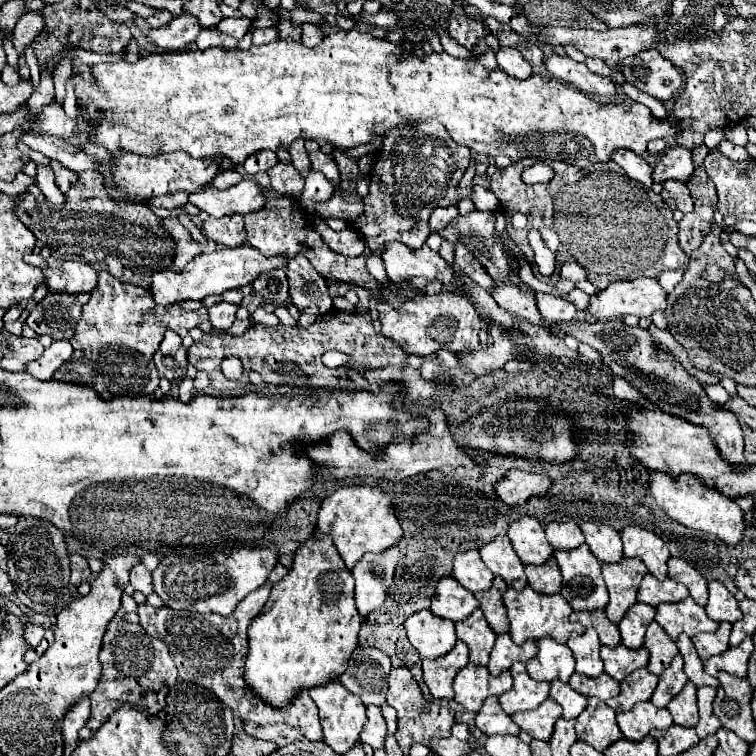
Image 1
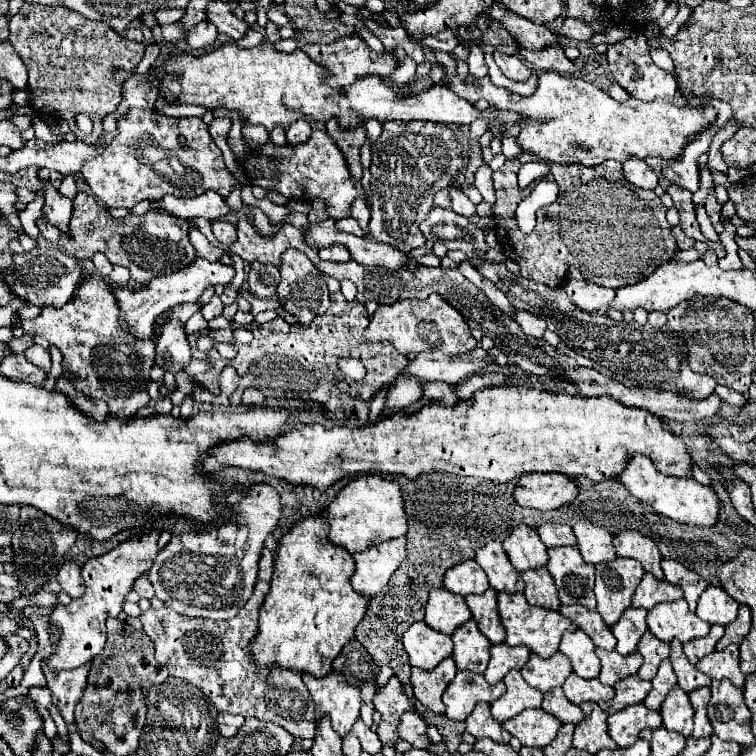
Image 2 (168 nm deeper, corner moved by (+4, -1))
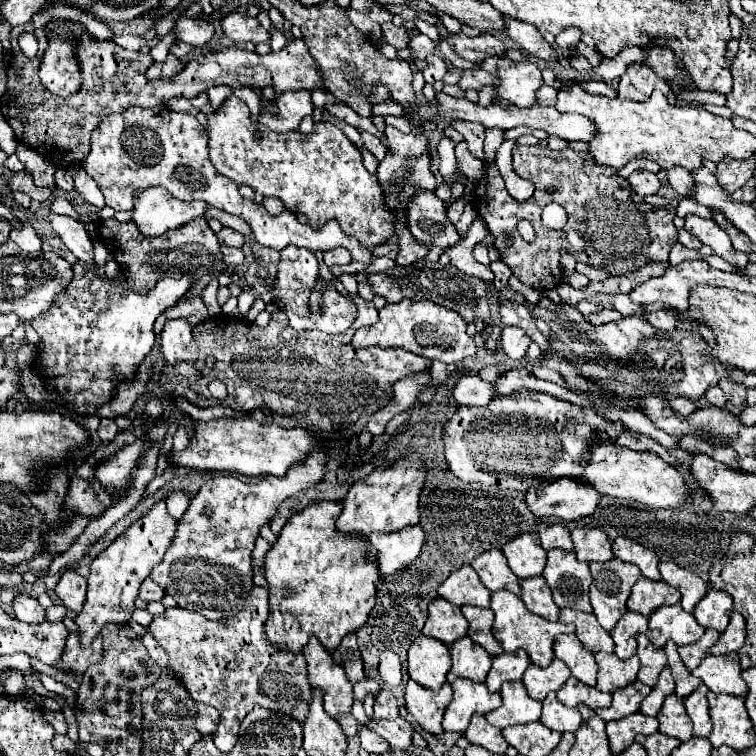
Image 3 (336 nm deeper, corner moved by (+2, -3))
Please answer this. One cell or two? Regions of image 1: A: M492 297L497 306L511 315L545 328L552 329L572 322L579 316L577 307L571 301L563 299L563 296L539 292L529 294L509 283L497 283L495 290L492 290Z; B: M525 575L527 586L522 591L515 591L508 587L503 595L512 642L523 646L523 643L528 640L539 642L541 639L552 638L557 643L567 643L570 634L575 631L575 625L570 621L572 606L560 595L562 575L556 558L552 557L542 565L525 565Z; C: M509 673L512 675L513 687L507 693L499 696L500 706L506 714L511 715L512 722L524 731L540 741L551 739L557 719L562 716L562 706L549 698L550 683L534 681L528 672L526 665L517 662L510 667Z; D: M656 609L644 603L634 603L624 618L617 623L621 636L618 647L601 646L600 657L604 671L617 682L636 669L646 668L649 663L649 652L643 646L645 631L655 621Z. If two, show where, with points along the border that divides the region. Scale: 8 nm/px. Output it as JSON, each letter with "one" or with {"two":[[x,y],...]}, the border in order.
{"A":{"two":[[534,294],[536,309],[544,325]]},"B":{"two":[[526,586],[530,586],[537,592],[544,594],[559,593]]},"C":{"two":[[549,698],[546,698],[534,708],[518,711],[511,715]]},"D":{"two":[[620,644],[629,648],[643,646]]}}

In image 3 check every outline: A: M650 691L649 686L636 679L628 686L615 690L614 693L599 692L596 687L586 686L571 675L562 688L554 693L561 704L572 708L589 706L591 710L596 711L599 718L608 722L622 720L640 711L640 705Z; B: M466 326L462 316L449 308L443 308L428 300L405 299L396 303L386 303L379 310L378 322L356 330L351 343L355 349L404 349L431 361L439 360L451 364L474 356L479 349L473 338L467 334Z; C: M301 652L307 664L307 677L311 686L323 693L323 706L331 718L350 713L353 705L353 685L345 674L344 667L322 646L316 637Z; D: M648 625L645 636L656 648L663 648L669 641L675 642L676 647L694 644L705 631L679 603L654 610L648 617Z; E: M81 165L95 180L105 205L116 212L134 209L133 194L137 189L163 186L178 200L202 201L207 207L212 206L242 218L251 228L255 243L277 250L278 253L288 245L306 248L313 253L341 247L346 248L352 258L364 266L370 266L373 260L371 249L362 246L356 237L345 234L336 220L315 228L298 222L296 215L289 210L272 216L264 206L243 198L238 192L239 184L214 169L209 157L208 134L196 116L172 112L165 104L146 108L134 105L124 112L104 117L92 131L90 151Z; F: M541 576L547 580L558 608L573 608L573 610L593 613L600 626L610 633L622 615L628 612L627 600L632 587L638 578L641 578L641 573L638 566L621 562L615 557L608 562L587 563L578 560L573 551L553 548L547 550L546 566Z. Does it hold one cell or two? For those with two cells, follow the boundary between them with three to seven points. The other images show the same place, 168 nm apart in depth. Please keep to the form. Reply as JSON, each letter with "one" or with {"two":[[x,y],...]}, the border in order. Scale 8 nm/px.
{"A":{"two":[[612,693],[610,705],[595,710]]},"B":"one","C":"one","D":"one","E":"one","F":{"two":[[589,563],[591,581],[588,596],[592,612]]}}

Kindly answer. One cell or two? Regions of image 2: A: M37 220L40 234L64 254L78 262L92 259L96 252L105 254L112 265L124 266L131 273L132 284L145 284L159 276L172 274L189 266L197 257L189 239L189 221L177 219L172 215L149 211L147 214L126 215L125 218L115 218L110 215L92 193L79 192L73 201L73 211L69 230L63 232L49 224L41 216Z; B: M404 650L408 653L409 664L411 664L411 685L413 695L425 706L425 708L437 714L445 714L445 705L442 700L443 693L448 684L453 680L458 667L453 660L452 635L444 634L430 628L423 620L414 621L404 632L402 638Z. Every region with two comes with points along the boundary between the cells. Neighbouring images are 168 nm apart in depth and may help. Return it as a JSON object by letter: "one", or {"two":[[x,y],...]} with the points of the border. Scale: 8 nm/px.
{"A":"one","B":{"two":[[450,655],[430,669],[425,670],[417,666],[412,667]]}}

